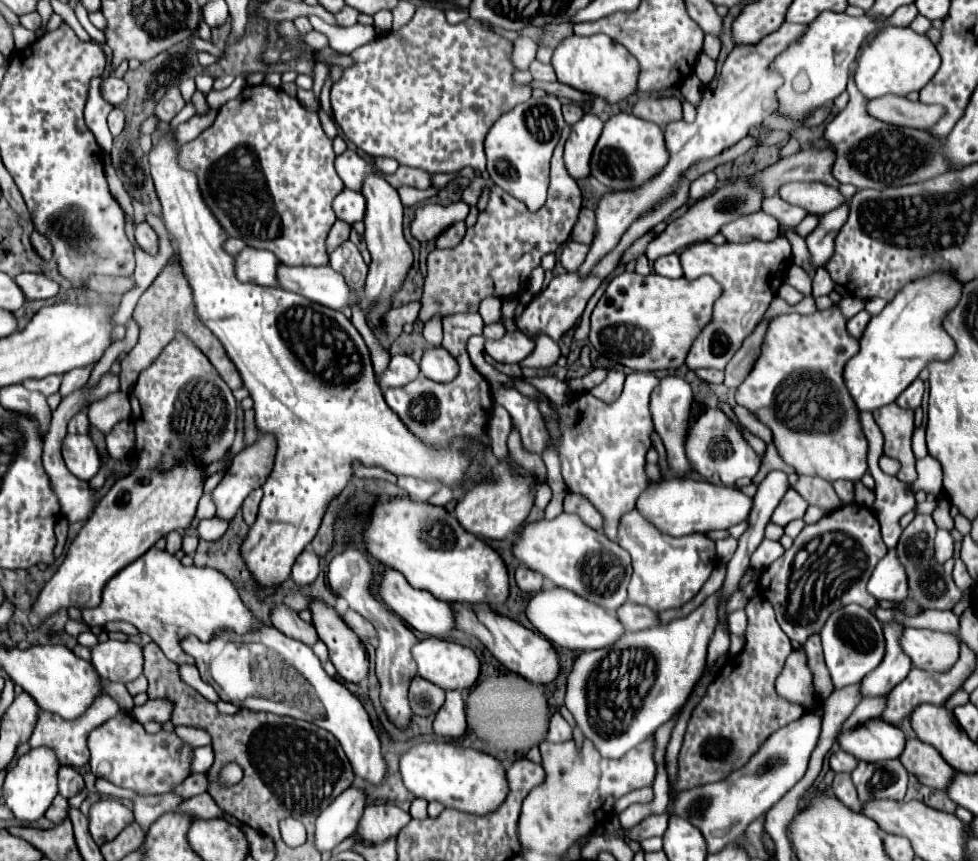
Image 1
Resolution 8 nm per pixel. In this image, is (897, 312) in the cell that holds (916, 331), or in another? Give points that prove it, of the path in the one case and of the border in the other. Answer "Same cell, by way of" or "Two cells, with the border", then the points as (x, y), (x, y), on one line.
Same cell, by way of (883, 331)

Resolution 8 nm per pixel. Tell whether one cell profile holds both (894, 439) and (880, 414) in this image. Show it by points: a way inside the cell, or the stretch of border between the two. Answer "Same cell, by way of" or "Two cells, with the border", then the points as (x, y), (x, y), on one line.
Same cell, by way of (889, 425)

